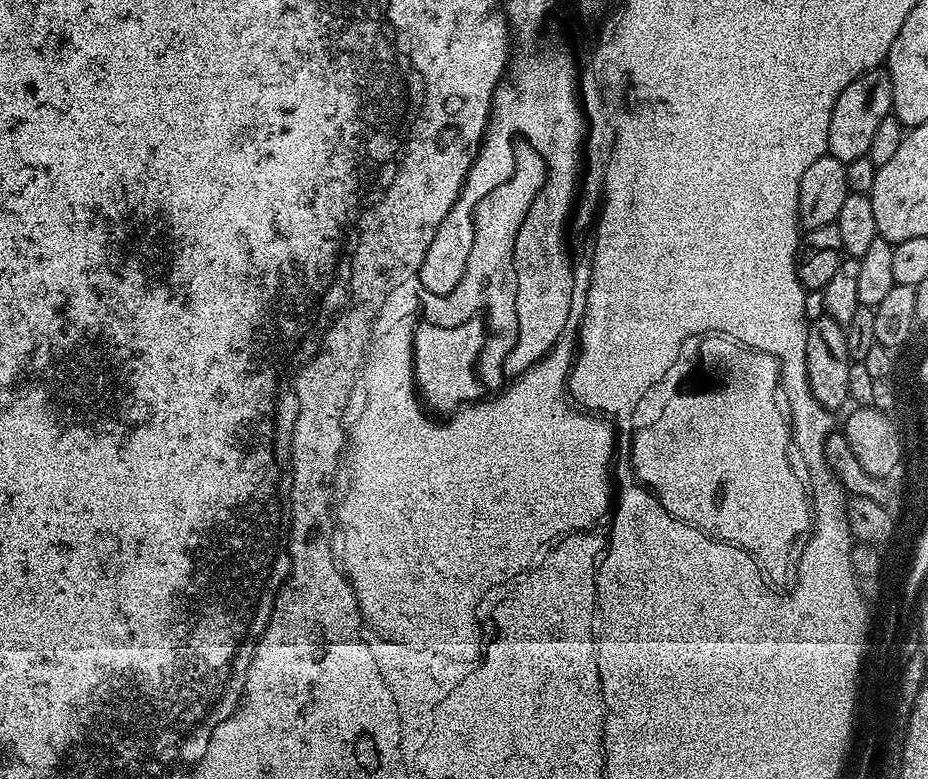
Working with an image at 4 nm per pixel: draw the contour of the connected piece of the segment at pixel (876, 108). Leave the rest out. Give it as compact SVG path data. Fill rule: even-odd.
M880 66L869 68L834 102L834 110L830 114L830 134L828 135L828 152L838 158L845 165L854 162L855 159L867 157L870 150L870 142L874 142L874 133L878 126L882 126L884 119L892 110L892 83L890 74Z

